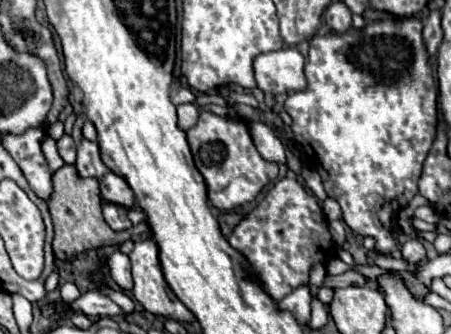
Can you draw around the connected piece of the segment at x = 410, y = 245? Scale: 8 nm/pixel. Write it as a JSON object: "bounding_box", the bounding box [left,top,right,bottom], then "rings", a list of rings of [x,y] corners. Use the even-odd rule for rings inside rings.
{"bounding_box":[402,239,426,263],"rings":[[[408,239],[404,245],[402,245],[402,257],[410,263],[420,263],[426,259],[426,251],[424,251],[424,245],[420,239]]]}

